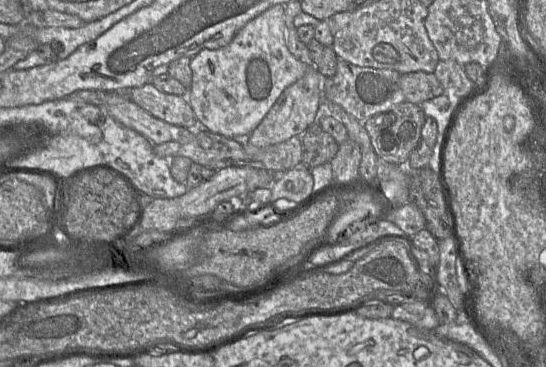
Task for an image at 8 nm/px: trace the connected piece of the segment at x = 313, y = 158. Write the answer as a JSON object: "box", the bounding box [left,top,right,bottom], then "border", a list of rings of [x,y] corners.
{"box":[300,123,339,170],"border":[[[318,123],[307,128],[301,135],[301,142],[302,159],[300,166],[308,170],[331,162],[339,147],[334,138],[323,131]]]}

